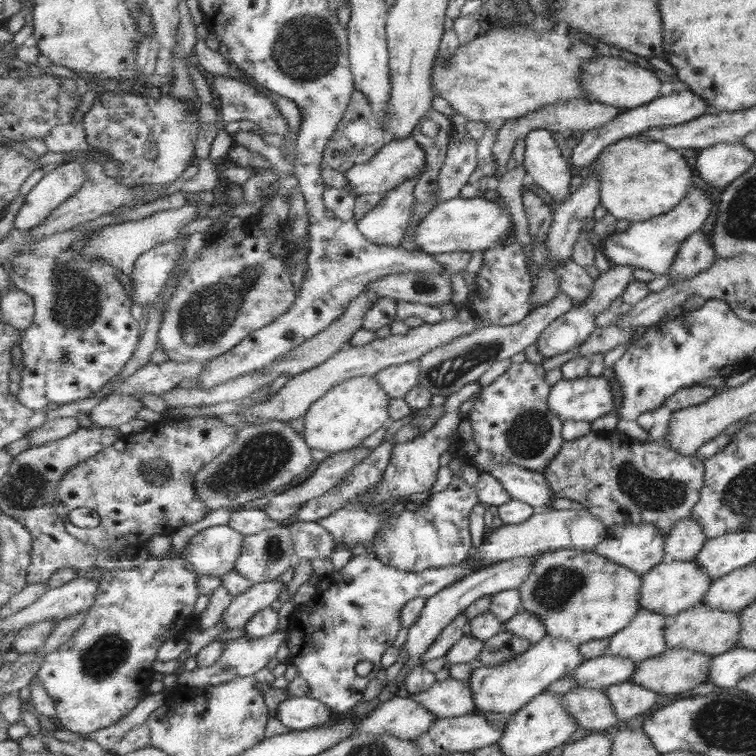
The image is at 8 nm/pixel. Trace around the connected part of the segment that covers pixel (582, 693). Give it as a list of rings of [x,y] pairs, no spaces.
[[[577,686],[563,694],[563,705],[575,715],[579,728],[595,732],[619,724],[613,701],[603,688]]]

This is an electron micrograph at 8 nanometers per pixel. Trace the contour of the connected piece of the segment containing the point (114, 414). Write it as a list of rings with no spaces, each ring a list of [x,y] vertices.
[[[111,392],[90,411],[89,418],[99,428],[115,428],[135,419],[145,403],[133,395]]]

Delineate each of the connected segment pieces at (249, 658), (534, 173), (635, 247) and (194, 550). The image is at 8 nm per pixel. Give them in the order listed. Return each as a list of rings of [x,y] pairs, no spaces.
[[[287,630],[275,631],[273,634],[264,637],[255,637],[246,639],[245,637],[239,637],[237,639],[229,639],[225,644],[225,652],[223,656],[210,667],[199,667],[192,670],[183,670],[177,677],[177,682],[182,686],[200,687],[203,685],[218,685],[227,682],[231,682],[235,677],[248,677],[257,674],[259,670],[271,666],[277,658],[277,652],[279,648],[288,642],[290,634]]]
[[[533,130],[524,137],[526,142],[525,162],[529,181],[536,183],[559,204],[571,196],[571,167],[561,154],[553,132]]]
[[[697,187],[692,188],[686,198],[665,214],[655,216],[645,222],[633,222],[625,232],[614,232],[603,240],[601,245],[603,255],[613,265],[630,265],[653,272],[656,276],[670,272],[673,260],[678,252],[678,246],[689,235],[700,229],[707,220],[713,202],[707,191]]]
[[[213,525],[193,535],[181,552],[186,567],[199,576],[222,577],[237,568],[241,548],[245,542],[245,535],[242,535],[235,528],[226,525]]]

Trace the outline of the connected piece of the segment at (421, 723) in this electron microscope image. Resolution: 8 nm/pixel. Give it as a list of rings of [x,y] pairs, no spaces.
[[[391,697],[384,703],[379,704],[374,711],[371,711],[367,718],[363,718],[363,722],[357,726],[357,733],[367,733],[369,735],[382,735],[383,733],[391,733],[397,737],[406,739],[415,739],[426,735],[431,730],[433,723],[438,718],[433,711],[425,707],[423,703],[419,703],[413,697]]]

